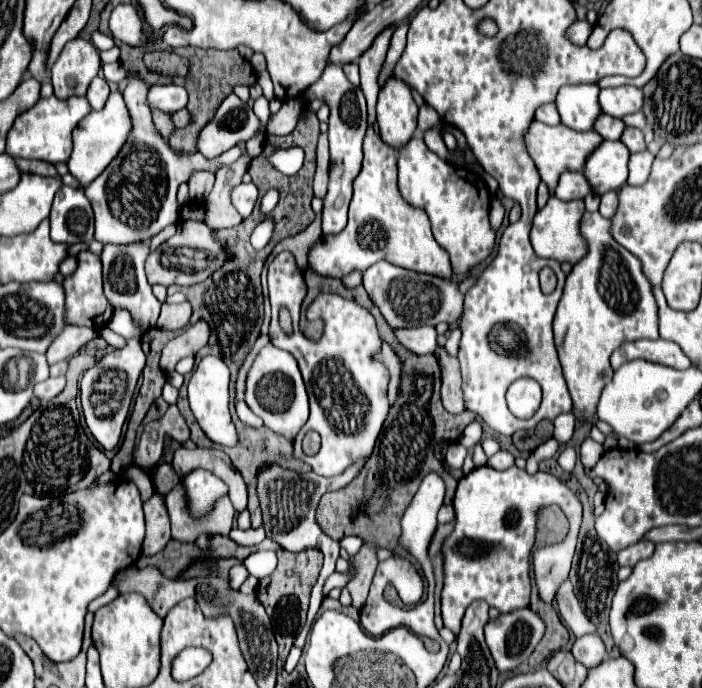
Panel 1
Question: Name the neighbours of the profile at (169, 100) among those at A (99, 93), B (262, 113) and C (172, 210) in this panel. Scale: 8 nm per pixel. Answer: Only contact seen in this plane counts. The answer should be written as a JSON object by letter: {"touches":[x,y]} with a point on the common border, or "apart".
{"A":"apart","B":"apart","C":{"touches":[147,98]}}

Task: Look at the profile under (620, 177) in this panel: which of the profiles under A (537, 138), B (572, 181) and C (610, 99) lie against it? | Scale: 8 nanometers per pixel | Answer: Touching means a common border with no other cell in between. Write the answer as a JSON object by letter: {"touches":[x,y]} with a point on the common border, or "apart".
{"A":{"touches":[590,155]},"B":{"touches":[588,181]},"C":"apart"}

